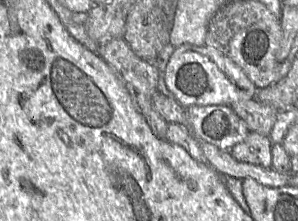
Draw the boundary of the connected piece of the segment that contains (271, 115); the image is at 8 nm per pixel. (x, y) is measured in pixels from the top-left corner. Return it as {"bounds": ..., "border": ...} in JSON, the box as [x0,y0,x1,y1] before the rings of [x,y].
{"bounds":[233,99,277,137],"border":[[[255,99],[234,103],[233,111],[244,121],[250,132],[269,137],[277,119],[277,110]]]}

